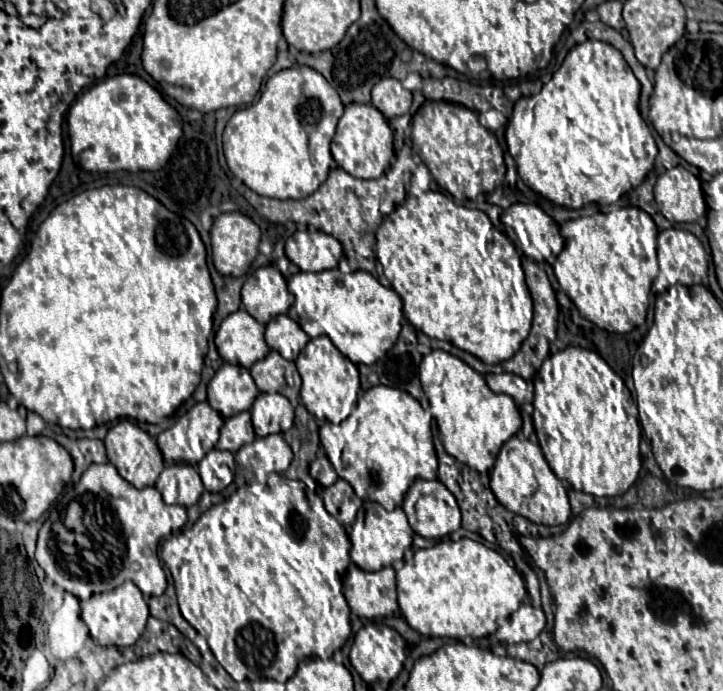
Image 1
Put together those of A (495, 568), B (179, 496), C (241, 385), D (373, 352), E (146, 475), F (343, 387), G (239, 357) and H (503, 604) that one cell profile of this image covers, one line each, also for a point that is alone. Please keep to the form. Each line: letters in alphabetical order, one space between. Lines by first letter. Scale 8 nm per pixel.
A H
B
C
D
E
F
G

